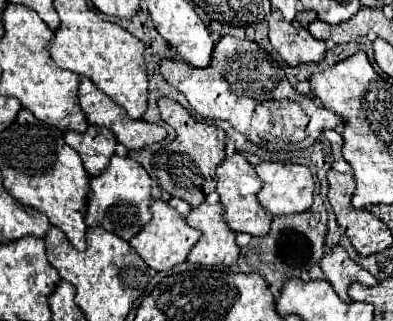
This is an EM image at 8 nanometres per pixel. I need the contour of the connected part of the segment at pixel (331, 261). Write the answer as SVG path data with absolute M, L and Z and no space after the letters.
M337 245L333 249L333 255L325 255L321 259L321 269L323 273L327 275L327 281L333 285L335 293L345 301L349 303L351 297L347 295L347 289L351 283L363 283L363 285L369 285L369 287L375 287L377 285L377 279L371 277L365 269L361 269L353 259L349 259L347 251Z

